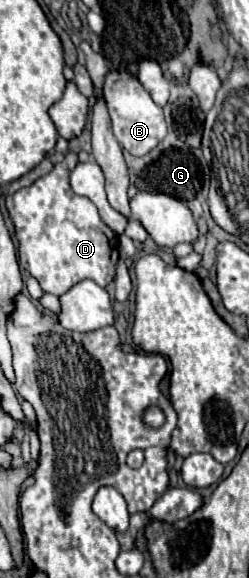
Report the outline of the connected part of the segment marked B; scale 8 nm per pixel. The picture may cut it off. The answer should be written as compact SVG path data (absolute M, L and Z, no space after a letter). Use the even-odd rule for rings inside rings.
M111 70L105 76L103 98L113 120L113 134L131 156L145 156L165 138L167 126L163 118L163 108L151 100L151 94L141 86L141 82L133 74Z

